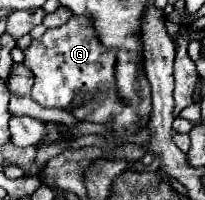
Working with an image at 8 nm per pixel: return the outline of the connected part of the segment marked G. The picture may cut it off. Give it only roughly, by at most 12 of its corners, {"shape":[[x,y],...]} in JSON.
{"shape":[[86,17],[24,51],[32,99],[78,121],[118,113],[116,55]]}

